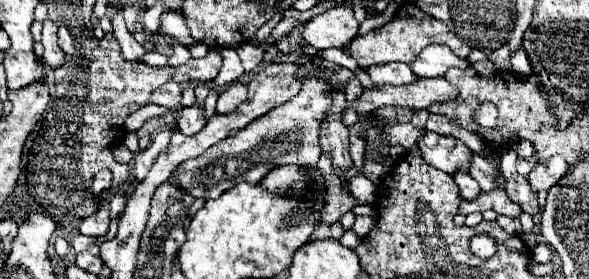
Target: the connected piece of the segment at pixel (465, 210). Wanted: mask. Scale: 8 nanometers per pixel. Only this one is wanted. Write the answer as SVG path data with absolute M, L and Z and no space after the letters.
M496 188L492 190L490 194L482 192L478 200L474 202L466 202L462 200L462 206L460 206L460 212L462 214L470 214L470 212L484 212L484 210L494 210L498 214L504 214L504 216L510 216L510 218L518 218L522 214L522 208L518 204L514 204L506 192L502 188Z

